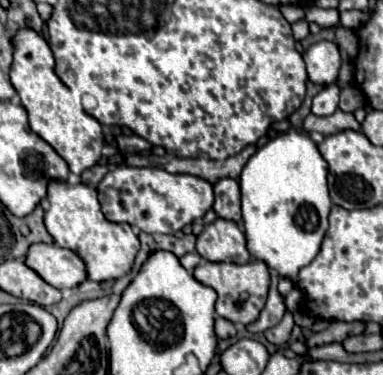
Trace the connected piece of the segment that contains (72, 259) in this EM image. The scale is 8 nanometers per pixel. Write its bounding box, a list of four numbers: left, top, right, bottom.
[28,243,86,289]

